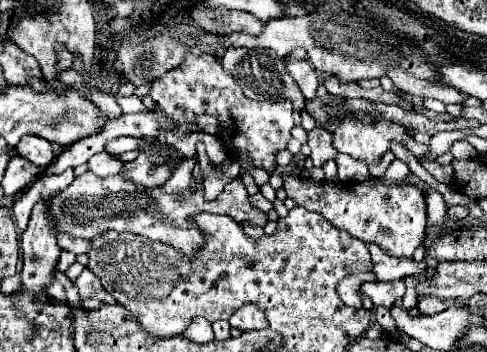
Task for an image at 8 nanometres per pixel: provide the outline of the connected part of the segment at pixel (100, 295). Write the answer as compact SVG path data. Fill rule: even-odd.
M83 269L83 273L75 279L75 285L77 285L77 289L79 289L81 299L97 297L101 303L107 303L107 305L117 303L117 301L111 297L111 293L107 293L107 291L101 287L101 281L99 281L89 269Z

